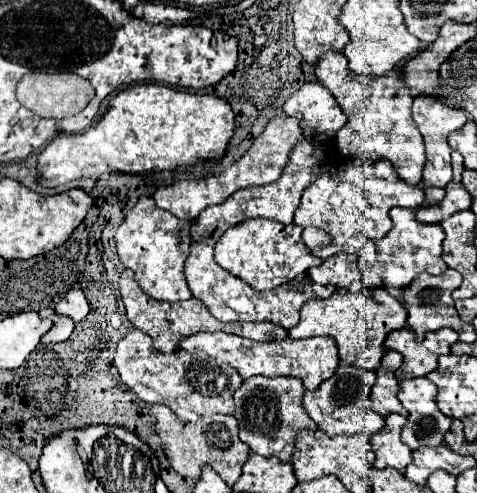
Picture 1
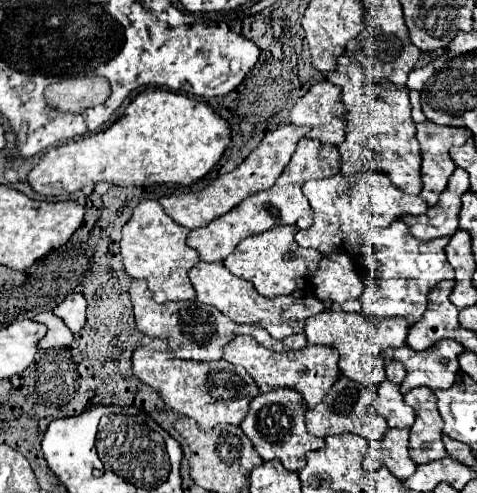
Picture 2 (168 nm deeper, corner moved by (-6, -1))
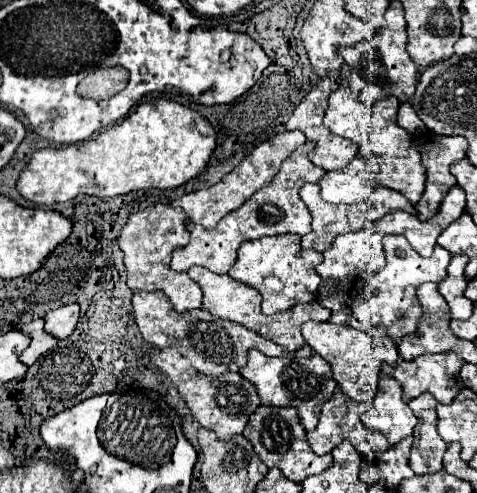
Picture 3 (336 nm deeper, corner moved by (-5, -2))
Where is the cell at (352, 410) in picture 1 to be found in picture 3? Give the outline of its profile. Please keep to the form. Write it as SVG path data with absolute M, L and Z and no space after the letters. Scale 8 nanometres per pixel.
M340 390L334 392L334 396L322 406L316 430L308 432L308 442L310 442L312 450L316 454L326 454L326 452L332 452L332 448L338 446L342 440L350 440L354 444L354 448L362 454L370 454L370 452L376 452L376 450L382 452L386 448L390 448L388 440L380 432L368 430L368 426L362 422L362 416L368 408L370 408L370 402L354 402L352 398L344 396L344 392L340 392Z

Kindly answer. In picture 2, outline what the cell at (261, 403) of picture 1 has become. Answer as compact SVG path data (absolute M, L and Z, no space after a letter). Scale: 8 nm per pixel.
M277 389L277 391L257 395L249 405L247 417L241 421L241 429L253 441L253 447L261 455L263 461L279 459L285 469L295 471L295 473L305 467L309 451L323 449L325 445L323 439L307 433L303 399L293 389Z

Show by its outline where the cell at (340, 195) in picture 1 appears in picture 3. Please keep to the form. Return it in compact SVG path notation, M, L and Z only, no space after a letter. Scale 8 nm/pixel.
M304 184L302 190L300 190L300 196L302 196L304 204L308 204L308 210L312 214L312 232L302 236L302 248L312 248L312 250L318 250L318 252L326 252L332 246L332 242L336 240L336 236L346 234L346 232L358 232L358 230L366 228L368 224L380 220L388 212L404 210L404 212L410 212L410 214L418 214L416 208L400 192L394 192L394 190L384 188L384 186L374 188L368 200L354 204L354 206L334 206L334 204L324 202L320 198L320 184Z

